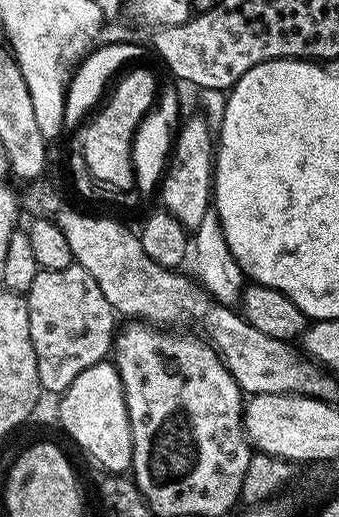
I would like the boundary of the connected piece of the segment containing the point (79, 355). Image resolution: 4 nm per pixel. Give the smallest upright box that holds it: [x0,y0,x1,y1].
[25,265,117,392]

